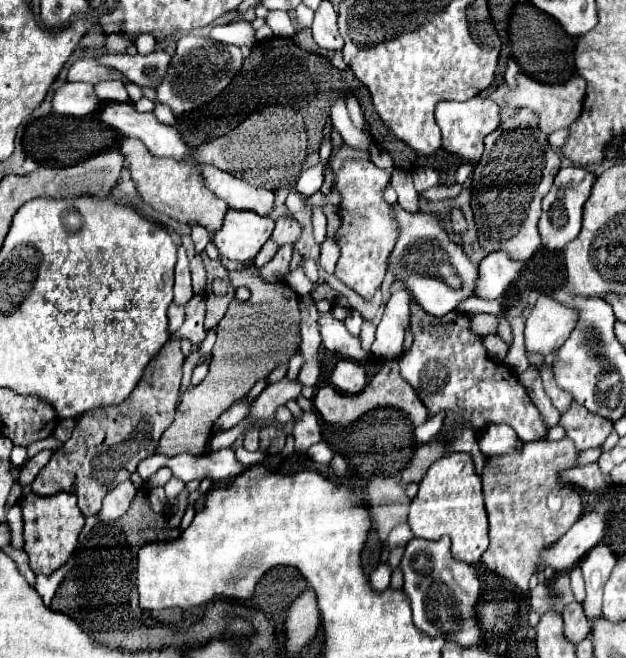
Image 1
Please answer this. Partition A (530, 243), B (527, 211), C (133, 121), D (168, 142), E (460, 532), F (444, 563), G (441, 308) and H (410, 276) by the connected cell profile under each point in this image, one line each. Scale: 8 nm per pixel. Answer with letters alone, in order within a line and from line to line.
A B
C D
E
F
G H

